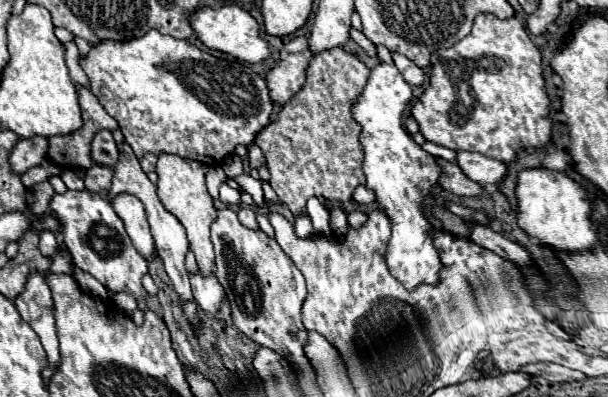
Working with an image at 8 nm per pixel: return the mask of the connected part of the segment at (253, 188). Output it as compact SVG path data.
M240 174L240 176L232 178L232 180L234 180L234 182L236 182L244 192L248 192L248 194L250 194L256 206L260 206L260 208L264 208L264 206L266 206L260 180L256 180L252 178L252 176L248 176L248 174Z

